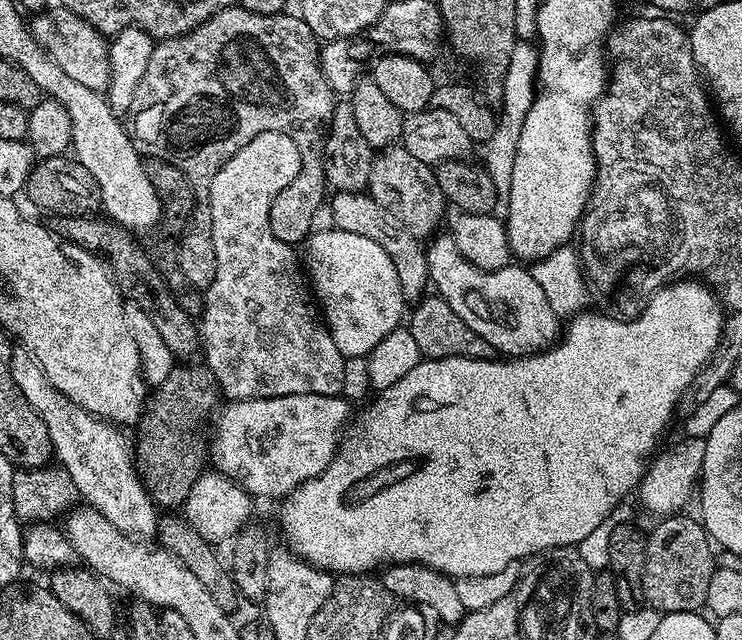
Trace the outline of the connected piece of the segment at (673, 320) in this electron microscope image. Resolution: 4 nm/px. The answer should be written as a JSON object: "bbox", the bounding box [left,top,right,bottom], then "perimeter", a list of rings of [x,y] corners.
{"bbox":[280,278,726,578],"perimeter":[[[680,278],[675,282],[664,285],[651,296],[644,306],[643,312],[635,316],[633,320],[621,320],[611,314],[605,316],[591,316],[591,311],[585,310],[569,319],[566,327],[563,329],[562,335],[557,343],[551,348],[545,348],[544,351],[526,356],[518,356],[515,358],[493,358],[491,360],[479,360],[478,358],[470,358],[469,356],[451,356],[450,358],[438,358],[437,360],[421,359],[418,366],[414,366],[414,370],[410,370],[410,374],[406,374],[398,382],[394,382],[394,386],[389,388],[379,389],[375,393],[376,401],[369,406],[364,412],[364,429],[357,436],[351,434],[343,437],[342,443],[337,451],[335,458],[330,462],[330,466],[320,476],[315,476],[312,480],[306,481],[290,493],[289,496],[283,497],[280,508],[280,528],[284,531],[283,543],[291,548],[296,555],[307,560],[309,564],[313,564],[316,568],[323,568],[325,572],[333,574],[372,574],[377,570],[383,569],[389,564],[424,564],[427,568],[438,570],[442,574],[459,578],[461,576],[485,576],[486,574],[498,574],[498,570],[502,570],[506,566],[517,562],[523,562],[530,556],[536,555],[537,552],[545,552],[548,548],[570,548],[580,546],[583,540],[588,540],[604,523],[609,523],[608,515],[627,498],[628,495],[635,493],[640,487],[640,481],[647,472],[649,463],[653,459],[654,453],[657,451],[656,439],[664,432],[664,427],[672,420],[672,411],[675,413],[680,407],[680,399],[692,384],[692,379],[697,376],[701,368],[712,359],[714,350],[720,344],[720,335],[724,329],[726,319],[725,309],[720,303],[720,297],[708,287],[707,284],[696,278]]]}

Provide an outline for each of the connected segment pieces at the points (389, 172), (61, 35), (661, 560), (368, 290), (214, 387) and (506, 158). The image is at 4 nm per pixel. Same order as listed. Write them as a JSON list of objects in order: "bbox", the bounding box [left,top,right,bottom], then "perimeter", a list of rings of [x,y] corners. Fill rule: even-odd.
[{"bbox":[366,146,446,238],"perimeter":[[[403,146],[385,148],[373,159],[366,192],[375,204],[394,214],[396,221],[410,230],[410,234],[428,238],[439,229],[436,227],[444,216],[446,201],[436,181],[433,165],[418,162],[418,158],[414,158],[414,154],[410,154]]]},{"bbox":[34,6,110,92],"perimeter":[[[59,6],[49,7],[46,14],[37,15],[35,20],[34,32],[40,43],[54,58],[54,62],[58,62],[58,66],[62,66],[62,70],[74,78],[74,82],[82,82],[82,86],[95,92],[107,89],[110,78],[109,41],[104,33],[78,14]]]},{"bbox":[642,515,718,614],"perimeter":[[[667,515],[659,521],[660,525],[646,539],[646,566],[642,574],[642,590],[645,601],[661,614],[669,612],[700,612],[706,605],[706,589],[710,587],[710,578],[716,573],[718,561],[712,553],[713,541],[710,539],[703,523],[695,515]]]},{"bbox":[302,227,406,358],"perimeter":[[[337,227],[313,232],[303,245],[302,264],[315,303],[328,325],[328,333],[345,358],[367,358],[390,330],[401,327],[406,316],[404,291],[398,282],[398,270],[394,270],[394,262],[390,262],[390,254],[386,254],[378,242]]]},{"bbox":[134,362,222,510],"perimeter":[[[180,362],[166,374],[166,382],[155,385],[156,392],[147,397],[146,407],[138,421],[140,433],[134,436],[134,463],[136,473],[148,491],[148,497],[160,510],[180,510],[184,507],[184,499],[190,494],[196,479],[206,470],[210,460],[210,436],[204,432],[204,423],[213,419],[222,400],[220,387],[216,384],[214,374],[203,362]]]},{"bbox":[482,40,540,219],"perimeter":[[[518,40],[507,58],[506,75],[503,78],[503,98],[497,115],[494,134],[483,145],[482,163],[496,185],[495,210],[493,215],[505,219],[508,215],[511,175],[514,170],[518,139],[521,137],[522,122],[533,105],[533,98],[538,91],[540,68],[539,49],[528,40]]]}]

